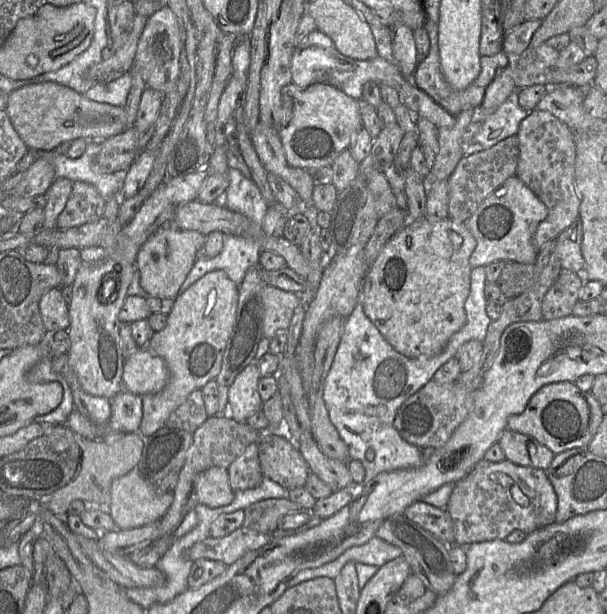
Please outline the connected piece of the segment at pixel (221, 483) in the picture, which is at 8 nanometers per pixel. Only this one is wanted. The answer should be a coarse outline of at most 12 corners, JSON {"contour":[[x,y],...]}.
{"contour":[[211,467],[194,479],[197,503],[210,508],[234,499],[227,469]]}

